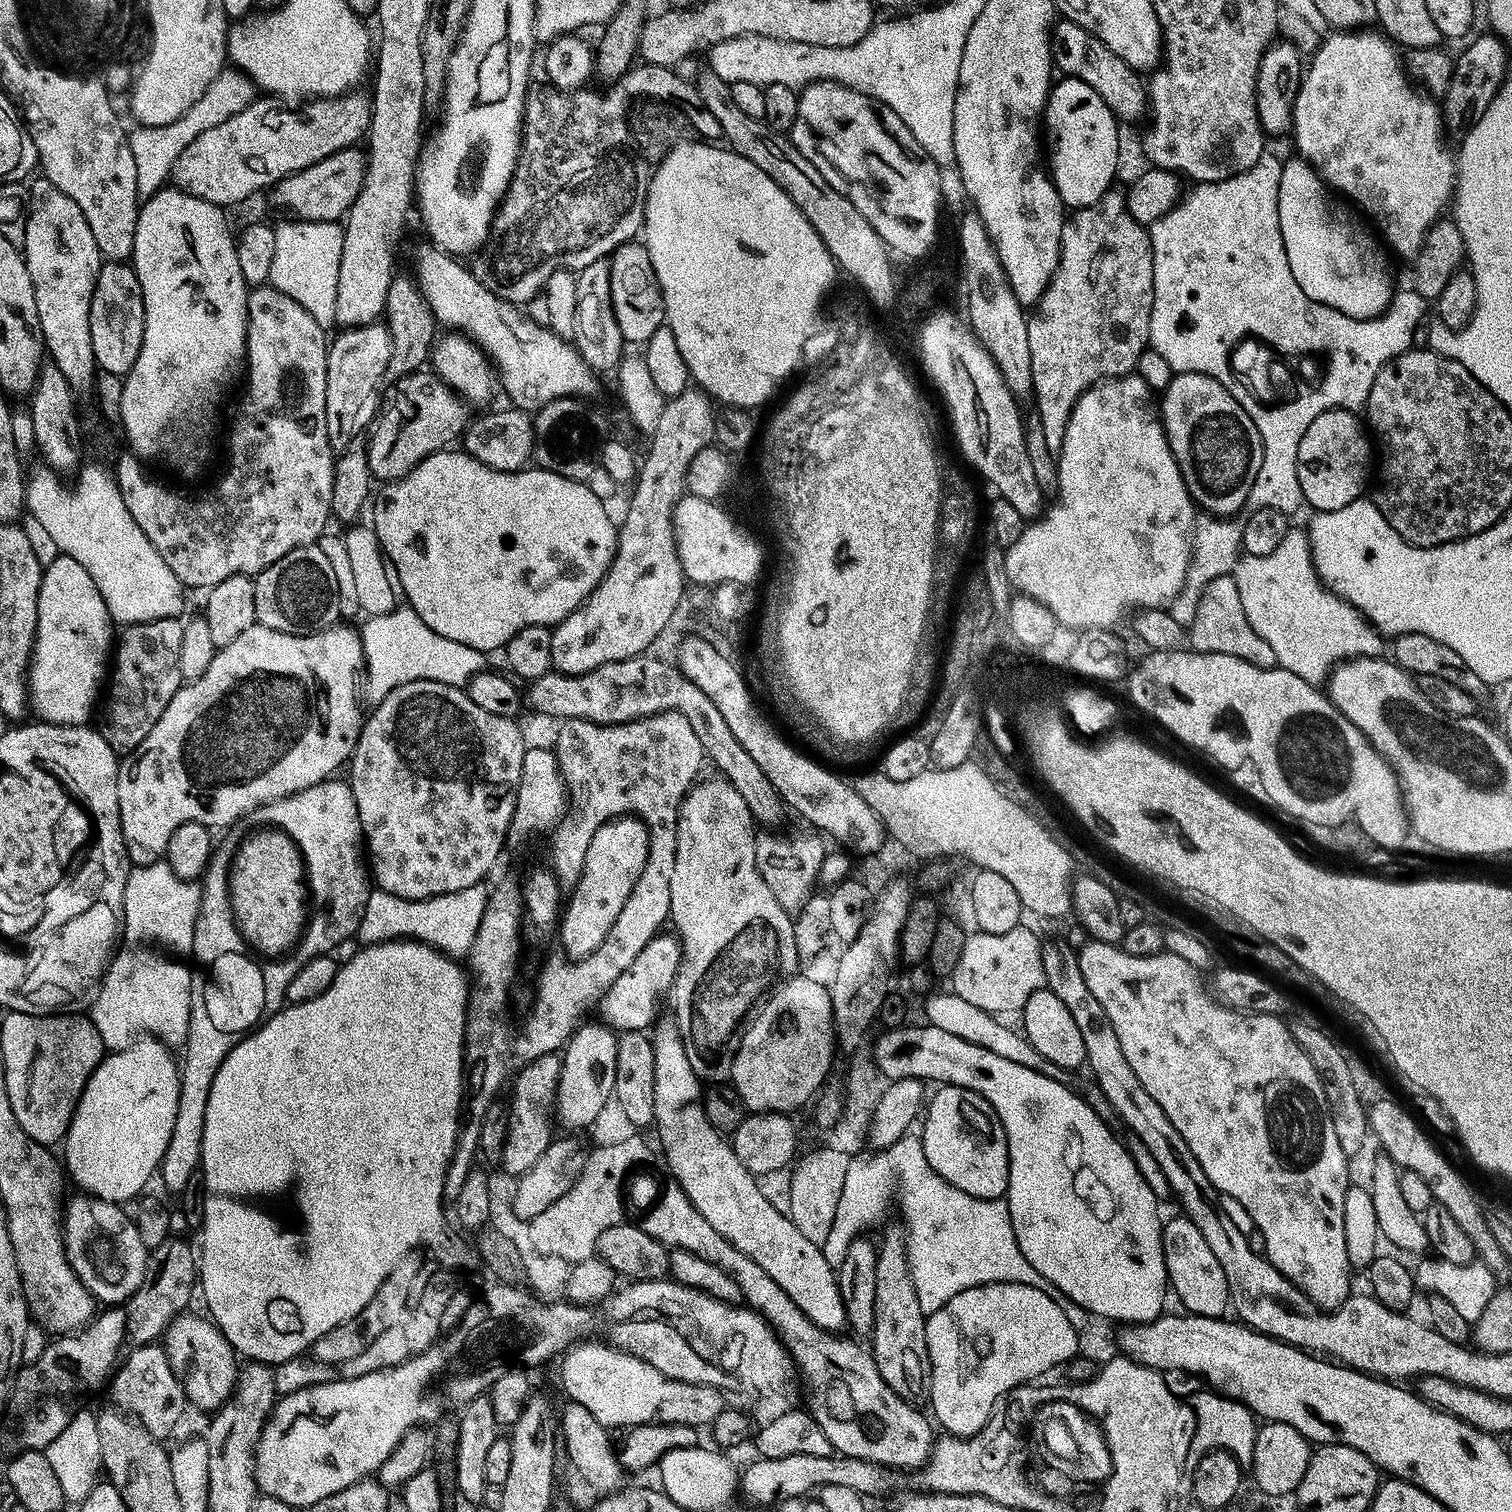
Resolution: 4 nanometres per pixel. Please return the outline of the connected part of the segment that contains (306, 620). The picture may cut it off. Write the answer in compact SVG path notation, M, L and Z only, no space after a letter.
M319 543L290 550L290 554L278 558L278 562L256 573L254 579L256 623L270 630L310 636L333 627L341 619L338 580Z

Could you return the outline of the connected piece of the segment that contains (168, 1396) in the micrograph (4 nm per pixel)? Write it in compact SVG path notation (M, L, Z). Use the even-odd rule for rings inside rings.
M153 1342L144 1344L141 1348L132 1348L115 1369L110 1388L111 1384L111 1403L139 1420L151 1436L165 1438L164 1436L170 1435L175 1430L176 1423L184 1416L184 1388L159 1343Z

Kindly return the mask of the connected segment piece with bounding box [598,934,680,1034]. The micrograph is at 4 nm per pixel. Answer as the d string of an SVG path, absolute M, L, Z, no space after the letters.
M656 935L651 942L634 958L627 970L622 970L605 994L598 1001L599 1019L617 1033L628 1031L644 1032L657 1023L656 1011L660 1008L660 999L667 997L676 983L676 972L680 969L680 942L675 935Z

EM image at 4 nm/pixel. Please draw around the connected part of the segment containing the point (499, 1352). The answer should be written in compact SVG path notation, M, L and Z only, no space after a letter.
M497 1282L492 1286L481 1294L480 1300L473 1299L469 1303L460 1323L443 1339L424 1353L410 1355L403 1364L349 1380L333 1378L325 1384L279 1397L256 1443L257 1489L265 1496L288 1503L293 1510L322 1502L322 1498L346 1490L346 1486L369 1474L379 1473L382 1462L390 1458L405 1434L417 1426L435 1425L445 1415L444 1400L457 1406L468 1404L474 1397L485 1395L494 1381L509 1370L528 1366L524 1364L555 1361L561 1353L587 1337L584 1335L588 1332L588 1316L583 1307L571 1302L545 1303L523 1287L512 1288Z

